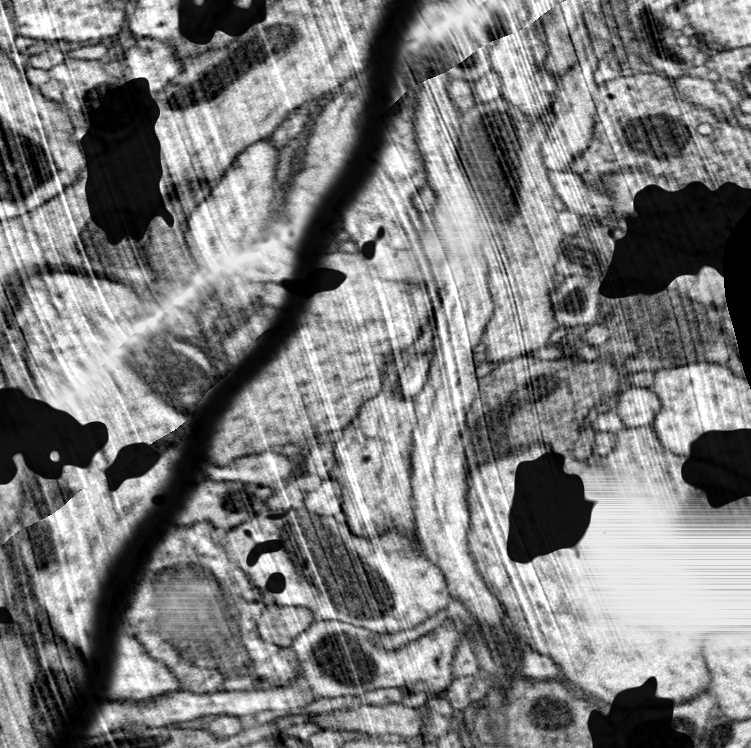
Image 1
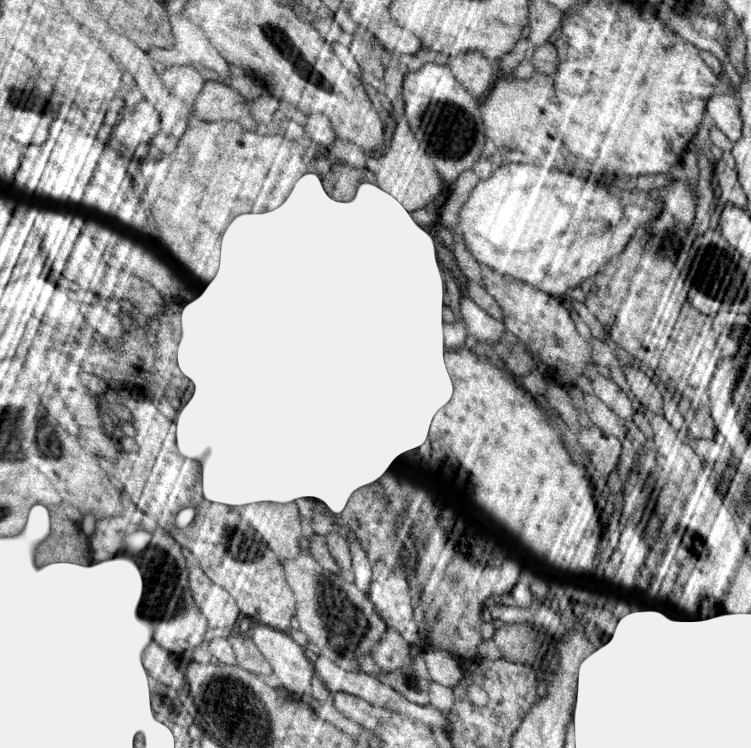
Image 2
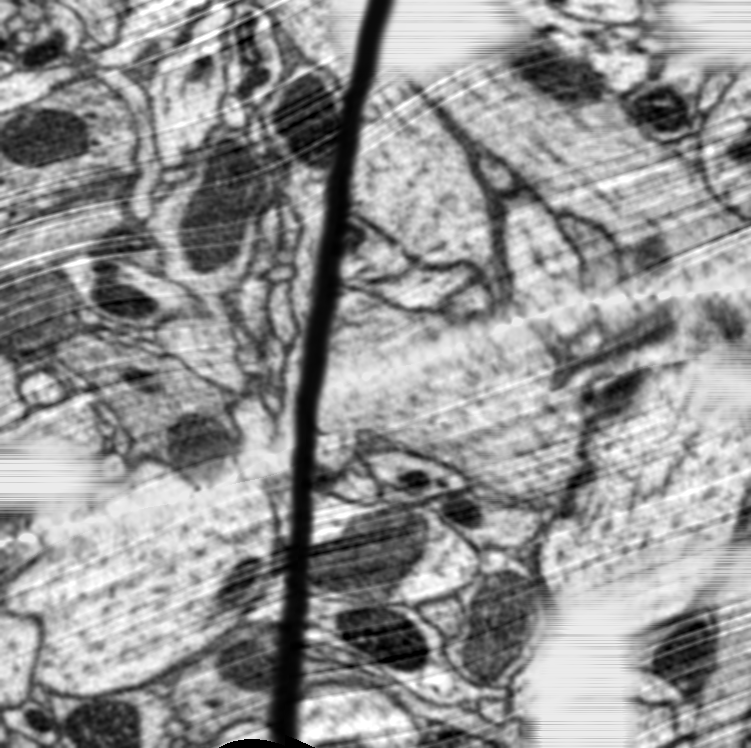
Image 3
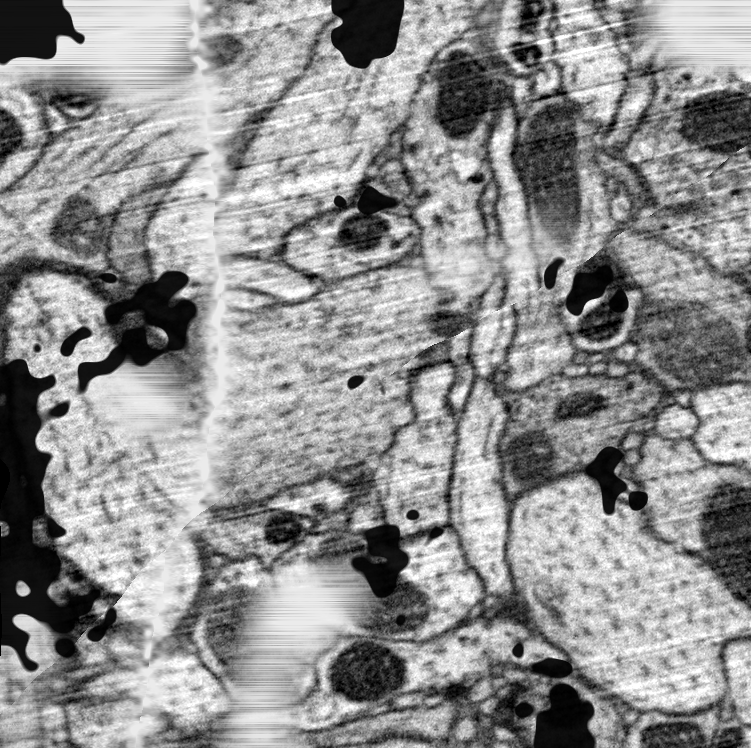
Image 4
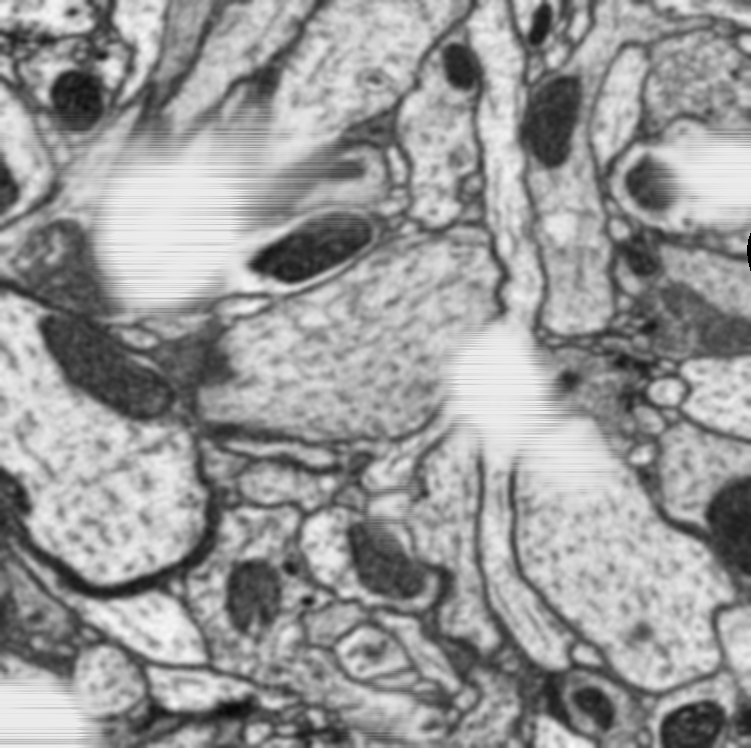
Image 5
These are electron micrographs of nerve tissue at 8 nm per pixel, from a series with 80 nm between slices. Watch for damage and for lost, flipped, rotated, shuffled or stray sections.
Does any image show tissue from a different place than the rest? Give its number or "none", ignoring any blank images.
2

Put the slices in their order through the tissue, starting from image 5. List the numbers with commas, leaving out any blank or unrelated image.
5, 1, 4, 3

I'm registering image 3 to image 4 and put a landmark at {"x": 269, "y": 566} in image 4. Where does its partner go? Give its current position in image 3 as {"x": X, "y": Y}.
{"x": 479, "y": 547}

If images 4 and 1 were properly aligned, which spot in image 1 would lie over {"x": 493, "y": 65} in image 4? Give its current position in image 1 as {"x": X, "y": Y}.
{"x": 460, "y": 48}

